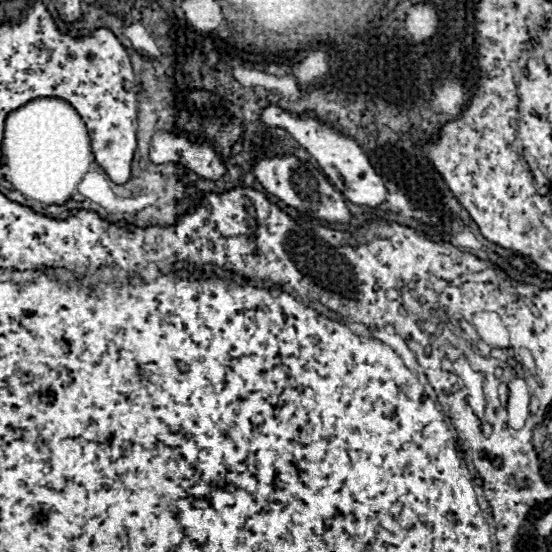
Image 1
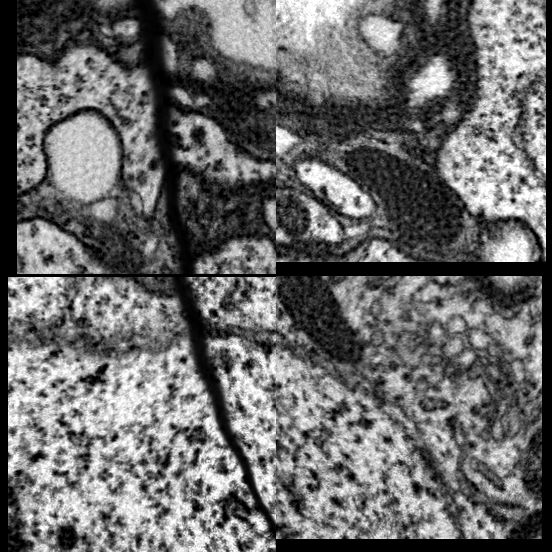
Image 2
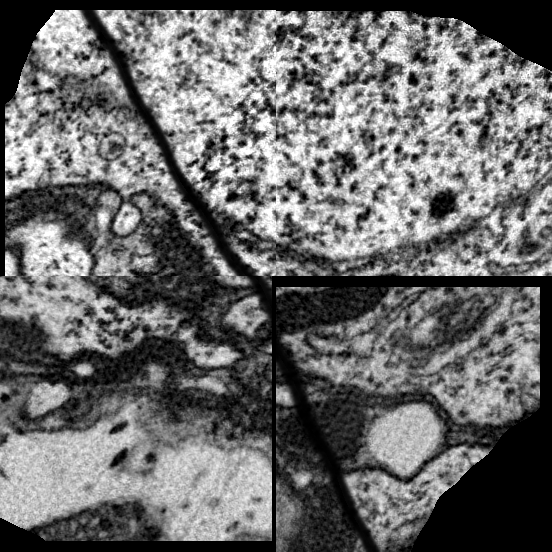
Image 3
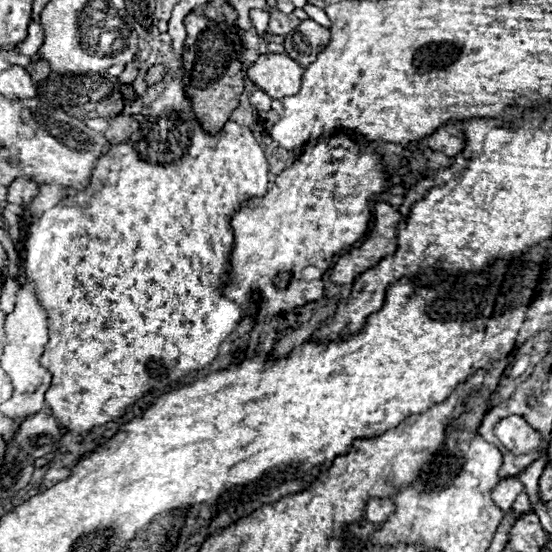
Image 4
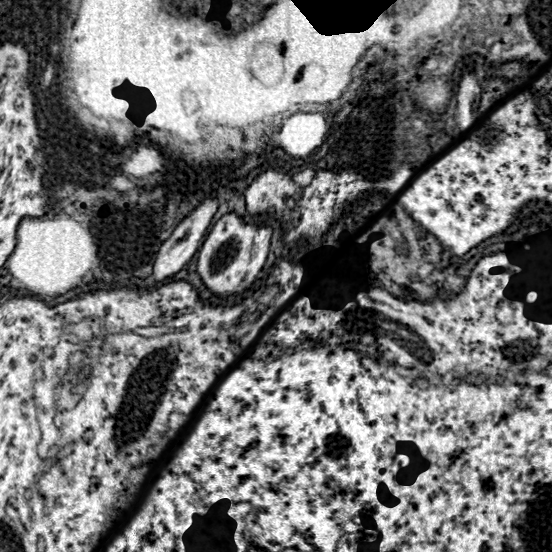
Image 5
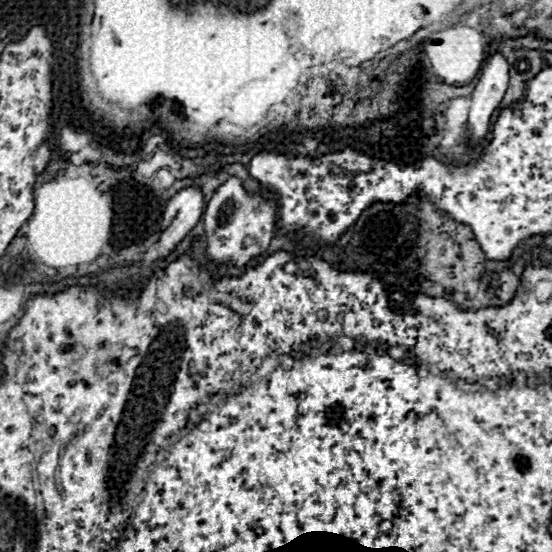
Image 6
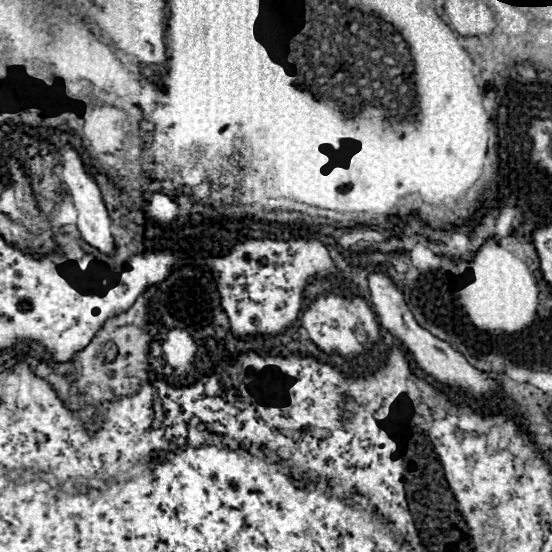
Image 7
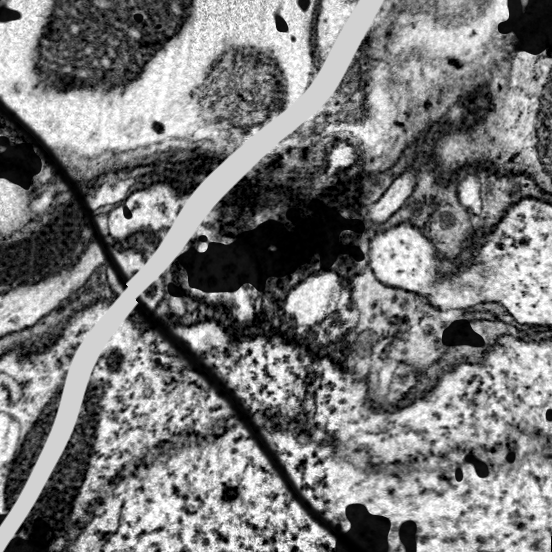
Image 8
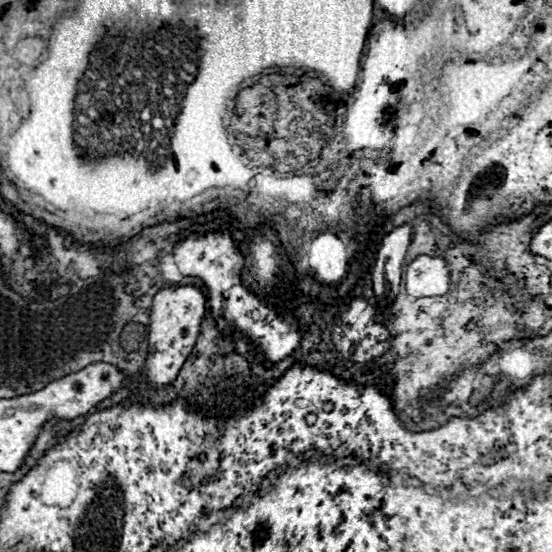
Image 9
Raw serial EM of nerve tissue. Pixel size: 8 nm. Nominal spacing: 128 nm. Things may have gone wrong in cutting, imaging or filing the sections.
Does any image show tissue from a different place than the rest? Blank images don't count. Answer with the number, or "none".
4

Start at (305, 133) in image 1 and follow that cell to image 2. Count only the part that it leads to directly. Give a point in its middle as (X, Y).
(339, 193)

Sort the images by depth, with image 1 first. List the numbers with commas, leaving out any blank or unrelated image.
1, 2, 3, 5, 6, 7, 8, 9

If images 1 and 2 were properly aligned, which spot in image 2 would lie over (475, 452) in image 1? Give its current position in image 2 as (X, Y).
(457, 466)

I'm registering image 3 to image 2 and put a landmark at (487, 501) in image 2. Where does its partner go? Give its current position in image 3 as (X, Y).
(539, 239)

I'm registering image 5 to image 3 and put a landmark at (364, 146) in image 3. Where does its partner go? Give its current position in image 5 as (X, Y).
(216, 459)

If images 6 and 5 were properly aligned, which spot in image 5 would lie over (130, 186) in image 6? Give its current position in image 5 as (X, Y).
(117, 228)

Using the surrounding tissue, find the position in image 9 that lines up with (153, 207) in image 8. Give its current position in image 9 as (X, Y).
(218, 236)

